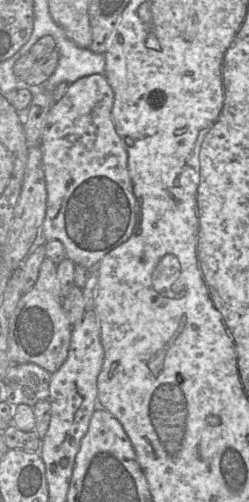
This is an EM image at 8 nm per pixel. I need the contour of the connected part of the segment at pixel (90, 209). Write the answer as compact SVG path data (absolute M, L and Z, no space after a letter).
M92 74L82 77L68 85L64 96L54 102L45 119L40 146L42 150L43 171L45 175L47 204L44 222L41 228L41 234L45 241L59 240L65 249L66 257L76 265L83 265L90 270L96 270L101 260L112 250L120 246L131 236L132 230L137 219L137 201L134 195L133 182L128 166L128 157L115 128L112 118L112 109L114 103L114 92L110 86L105 74Z

